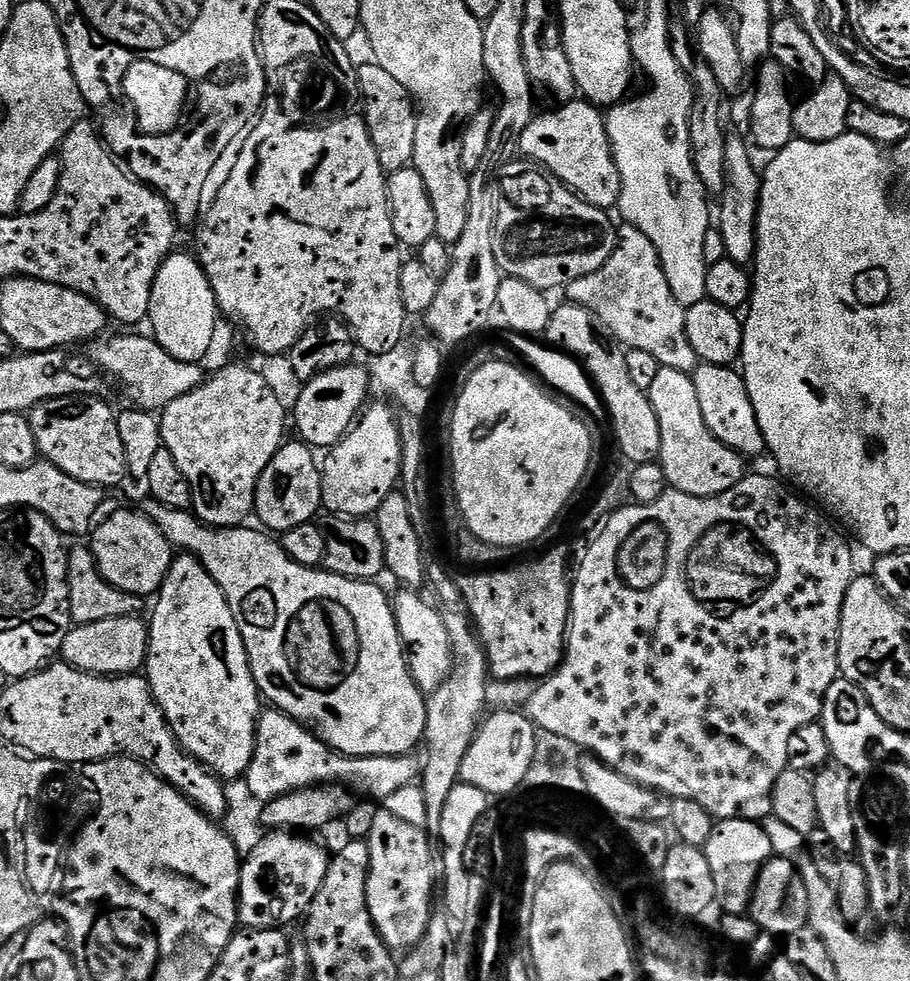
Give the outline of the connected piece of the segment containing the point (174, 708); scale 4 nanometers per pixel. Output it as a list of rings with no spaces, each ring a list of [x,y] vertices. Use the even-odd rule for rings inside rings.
[[[180,554],[173,559],[170,570],[164,579],[164,584],[155,597],[154,603],[156,603],[156,609],[152,612],[152,620],[150,619],[148,630],[146,679],[150,690],[154,694],[154,698],[158,702],[158,706],[162,710],[162,714],[166,718],[166,722],[171,726],[172,733],[175,734],[178,743],[184,747],[185,752],[198,762],[205,764],[221,780],[231,782],[231,780],[238,779],[239,776],[240,779],[247,777],[248,767],[254,758],[254,750],[256,749],[256,723],[260,720],[262,697],[260,695],[260,689],[256,686],[256,680],[252,677],[252,667],[248,661],[246,646],[242,642],[242,634],[238,630],[238,622],[230,610],[226,594],[218,586],[218,582],[214,582],[214,578],[202,566],[200,560],[196,559],[195,556]]]

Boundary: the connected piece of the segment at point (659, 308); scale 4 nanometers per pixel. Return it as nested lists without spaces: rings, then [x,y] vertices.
[[[637,228],[625,229],[619,233],[614,254],[601,268],[568,284],[567,299],[598,314],[621,345],[650,350],[661,366],[691,374],[696,371],[698,357],[694,346],[690,346],[690,338],[686,338],[686,309],[670,290],[654,242]]]

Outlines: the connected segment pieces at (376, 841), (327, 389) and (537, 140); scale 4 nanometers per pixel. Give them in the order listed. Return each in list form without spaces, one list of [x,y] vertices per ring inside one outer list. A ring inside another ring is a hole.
[[[409,786],[402,790],[394,790],[386,799],[379,801],[374,814],[374,830],[368,835],[370,850],[370,870],[366,898],[370,918],[384,939],[385,944],[393,950],[411,950],[416,943],[428,933],[428,923],[434,915],[432,909],[432,887],[438,884],[438,868],[432,865],[432,840],[428,830],[428,815],[426,814],[426,798],[418,786]]]
[[[353,362],[343,364],[341,368],[335,368],[315,376],[303,385],[300,397],[296,400],[296,416],[294,412],[294,428],[300,431],[299,439],[313,449],[331,450],[339,444],[356,423],[369,403],[368,390],[370,391],[370,379],[367,367]]]
[[[583,98],[561,103],[557,108],[560,108],[557,112],[541,111],[533,116],[530,126],[522,130],[519,155],[553,172],[594,207],[615,209],[620,202],[622,178],[612,153],[605,113]]]

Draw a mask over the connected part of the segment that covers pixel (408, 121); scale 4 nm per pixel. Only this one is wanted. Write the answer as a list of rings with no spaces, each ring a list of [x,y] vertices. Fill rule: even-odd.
[[[375,62],[360,64],[356,76],[360,79],[359,99],[364,99],[362,119],[368,125],[368,133],[374,142],[374,150],[378,154],[378,162],[385,173],[391,174],[411,165],[414,158],[414,138],[418,134],[418,105],[411,94]]]

